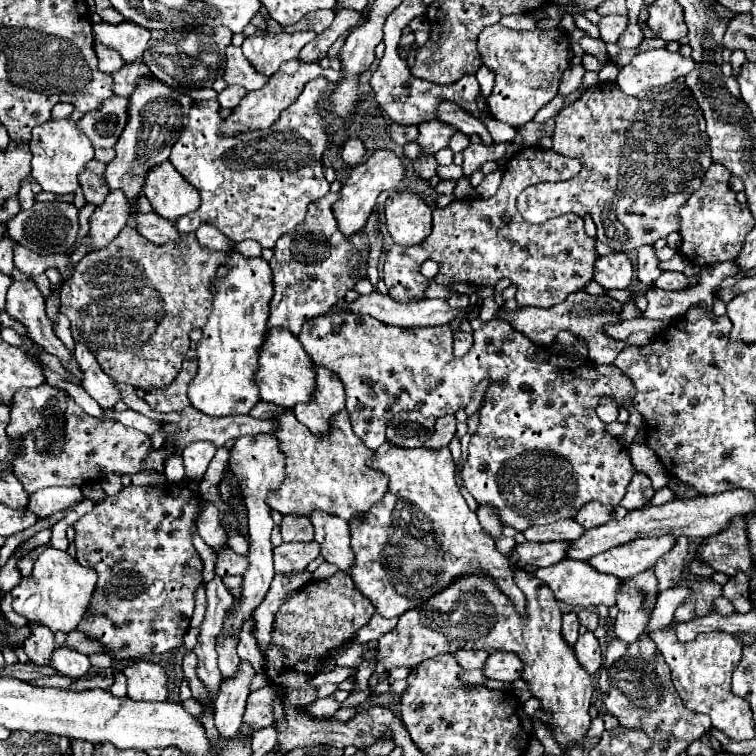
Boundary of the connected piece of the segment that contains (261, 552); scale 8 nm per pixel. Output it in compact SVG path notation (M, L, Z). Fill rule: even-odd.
M243 435L241 439L235 441L235 445L229 451L229 469L235 473L235 477L239 477L243 503L247 509L249 553L245 555L245 559L249 561L249 567L243 573L243 581L241 581L241 595L239 595L241 601L239 601L239 605L233 607L233 615L227 615L227 619L223 621L221 635L239 635L243 623L253 615L253 611L263 601L263 597L271 585L271 579L275 575L273 545L269 541L269 535L271 535L271 529L275 523L271 519L271 509L265 503L265 499L267 499L269 491L275 491L279 487L283 473L285 473L285 457L279 449L277 437L275 435Z

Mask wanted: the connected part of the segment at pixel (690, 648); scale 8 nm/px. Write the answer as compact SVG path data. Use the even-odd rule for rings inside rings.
M675 623L663 631L653 631L651 639L663 653L667 665L671 667L671 679L683 705L695 713L705 713L711 717L713 729L725 733L731 741L743 741L755 737L755 723L751 719L751 707L745 699L739 699L731 691L731 675L741 659L741 645L735 635L727 633L703 633L695 641L681 643L675 637Z

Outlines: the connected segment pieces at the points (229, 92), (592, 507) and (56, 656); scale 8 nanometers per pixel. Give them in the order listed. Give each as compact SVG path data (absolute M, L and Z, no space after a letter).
M229 85L229 87L225 87L225 89L219 93L217 101L221 103L221 107L233 109L233 107L237 107L237 105L241 103L241 99L243 99L245 95L247 95L247 91L243 91L243 87L239 87L239 85Z
M591 501L591 503L587 503L585 507L579 509L579 513L575 515L575 521L579 525L583 525L585 529L591 529L591 527L607 523L611 519L623 519L625 513L627 511L623 511L621 507L607 507L607 505L601 505L597 501Z
M57 647L53 651L53 661L51 665L63 673L63 675L69 675L69 677L83 677L87 671L89 671L89 659L87 655L81 655L79 651L75 649L69 649L69 647Z

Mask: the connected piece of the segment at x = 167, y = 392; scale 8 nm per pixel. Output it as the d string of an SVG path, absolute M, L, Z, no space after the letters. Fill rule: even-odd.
M193 349L187 351L185 359L183 359L183 367L177 375L177 379L163 387L163 389L151 389L145 391L145 403L161 413L171 413L171 411L181 411L183 407L189 405L189 397L187 397L187 387L191 383L191 379L197 375L197 355Z

